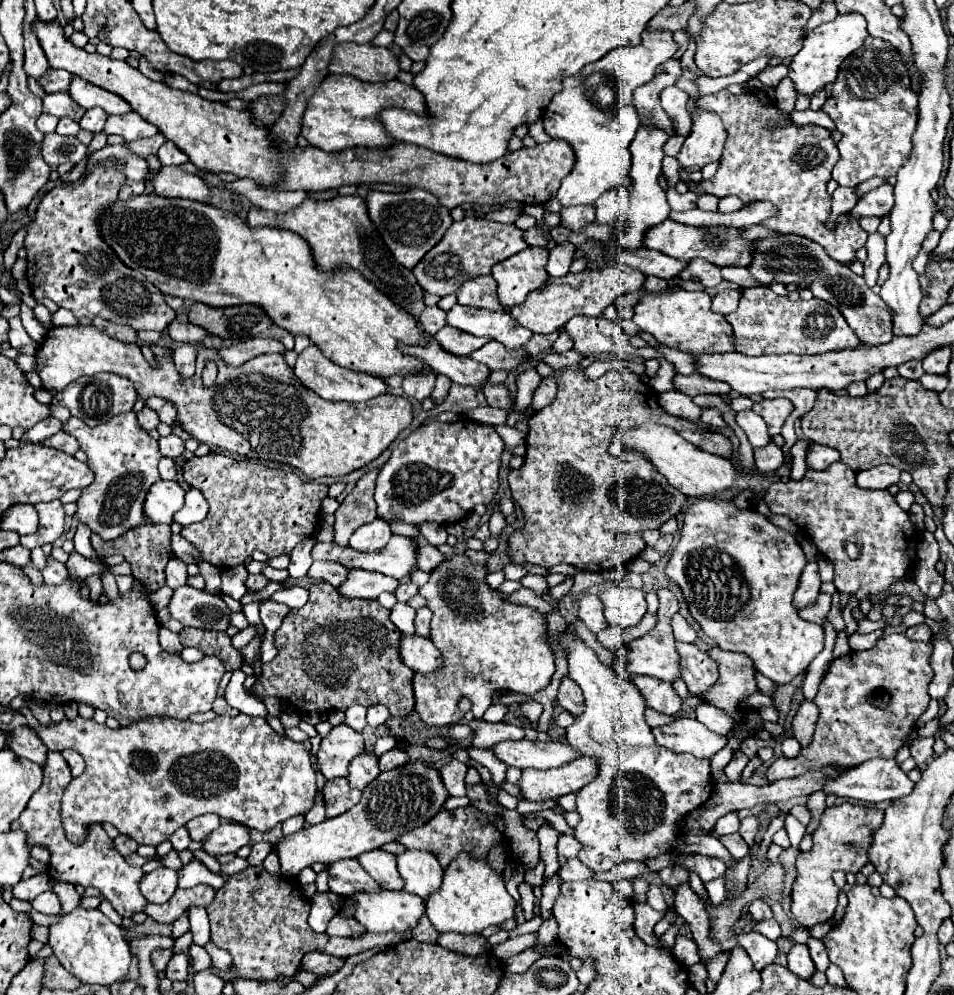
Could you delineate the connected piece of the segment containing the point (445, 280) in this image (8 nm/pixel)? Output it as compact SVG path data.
M464 218L460 222L454 222L444 238L414 266L414 276L418 278L420 286L438 296L454 294L466 280L490 274L490 268L506 260L508 256L520 252L526 248L526 242L522 238L522 230L518 230L514 224L500 224L486 218Z

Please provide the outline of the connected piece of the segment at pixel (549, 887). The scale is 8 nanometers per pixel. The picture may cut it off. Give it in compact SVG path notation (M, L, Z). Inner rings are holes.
M558 872L550 878L544 880L542 884L542 900L540 900L540 908L542 908L542 918L546 920L552 914L552 904L556 902L556 896L560 892L560 876Z

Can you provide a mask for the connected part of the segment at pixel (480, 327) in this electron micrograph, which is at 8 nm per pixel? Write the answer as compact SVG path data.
M456 304L448 312L448 324L474 336L496 340L510 350L524 348L534 336L534 332L528 332L528 328L516 324L516 320L512 320L512 314L506 310L492 312L488 308L468 308Z

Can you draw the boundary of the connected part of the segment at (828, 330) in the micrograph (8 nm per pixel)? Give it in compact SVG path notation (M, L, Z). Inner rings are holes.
M746 288L742 292L738 310L728 314L732 324L736 352L746 356L762 354L824 354L832 350L844 350L860 346L860 338L848 328L840 310L824 300L798 300L792 302L786 296L774 294L770 288Z

